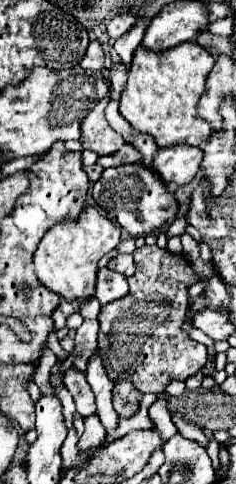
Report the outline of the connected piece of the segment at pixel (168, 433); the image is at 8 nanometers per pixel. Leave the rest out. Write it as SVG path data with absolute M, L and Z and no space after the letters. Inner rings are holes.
M165 392L158 394L158 399L149 408L149 417L154 423L154 427L158 430L163 441L169 440L178 430L171 420L167 410L167 402L170 396Z

